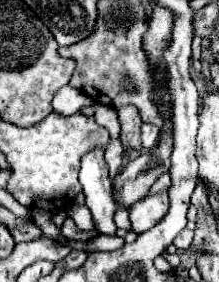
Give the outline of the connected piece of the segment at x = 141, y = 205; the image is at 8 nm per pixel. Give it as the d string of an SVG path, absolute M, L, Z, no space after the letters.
M168 193L148 195L130 209L130 225L134 233L144 233L154 227L168 211Z

